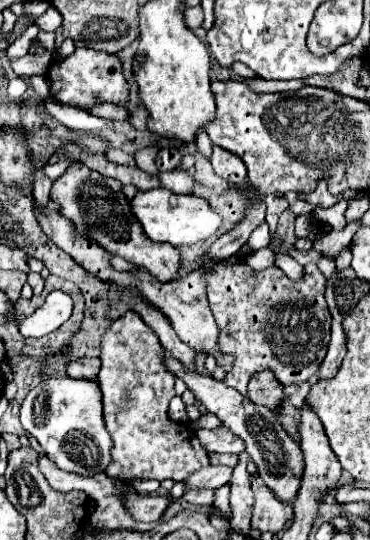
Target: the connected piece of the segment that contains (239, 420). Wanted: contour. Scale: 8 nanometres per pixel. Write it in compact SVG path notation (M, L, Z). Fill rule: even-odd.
M166 358L166 366L170 368L170 372L174 372L174 376L178 376L186 382L188 390L192 390L196 394L196 398L208 408L208 412L216 414L224 422L224 426L228 426L234 434L238 434L246 442L246 452L258 466L258 476L262 476L264 484L274 492L274 496L278 496L278 500L292 502L294 496L298 494L298 486L302 482L304 456L302 456L300 444L294 442L290 434L286 434L278 416L274 412L270 412L270 408L254 404L250 398L242 396L240 392L226 386L224 382L216 382L210 376L202 376L202 374L196 376L194 372L186 372L178 360Z

